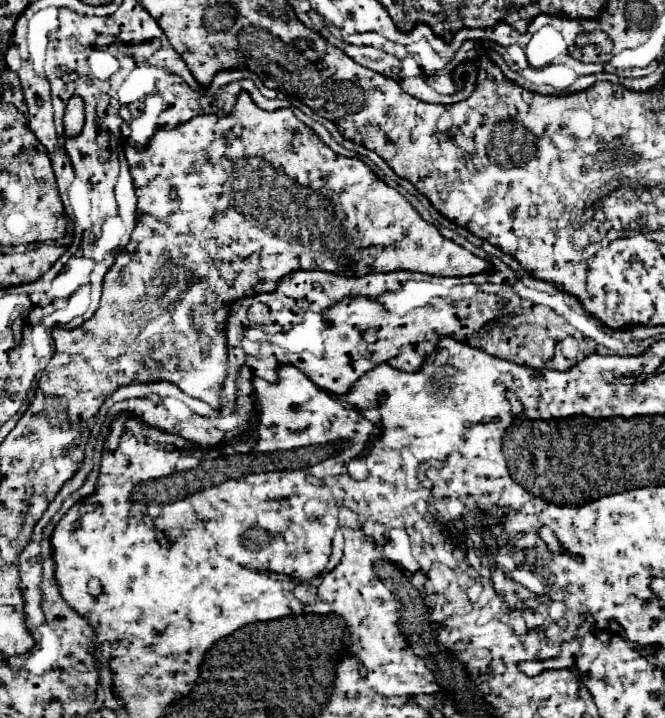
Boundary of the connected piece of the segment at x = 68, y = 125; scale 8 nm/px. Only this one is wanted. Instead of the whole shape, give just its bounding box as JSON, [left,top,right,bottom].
[64,96,84,136]

